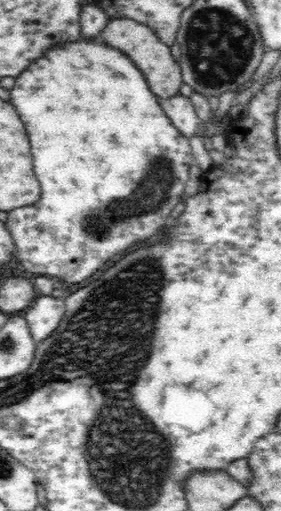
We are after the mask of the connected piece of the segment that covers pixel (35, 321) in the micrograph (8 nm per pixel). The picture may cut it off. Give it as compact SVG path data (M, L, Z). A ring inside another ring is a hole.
M44 295L38 297L36 303L21 313L30 328L34 342L40 344L58 328L58 323L64 315L64 303L65 300L62 298L54 299Z

